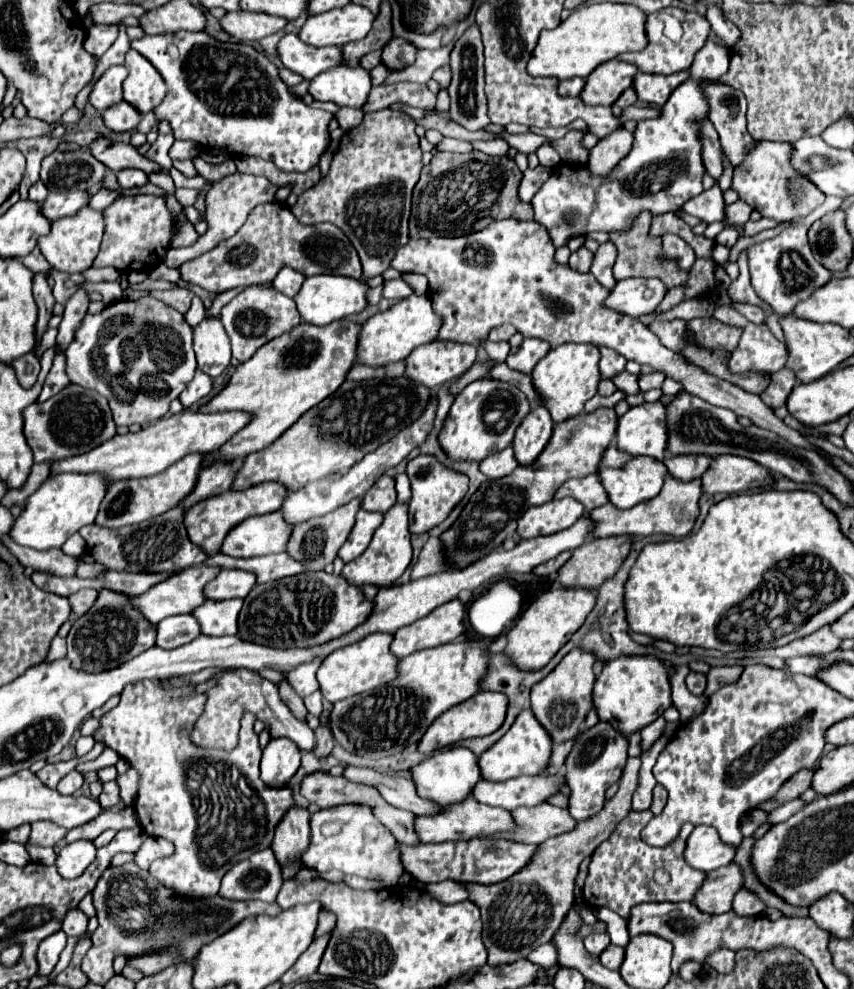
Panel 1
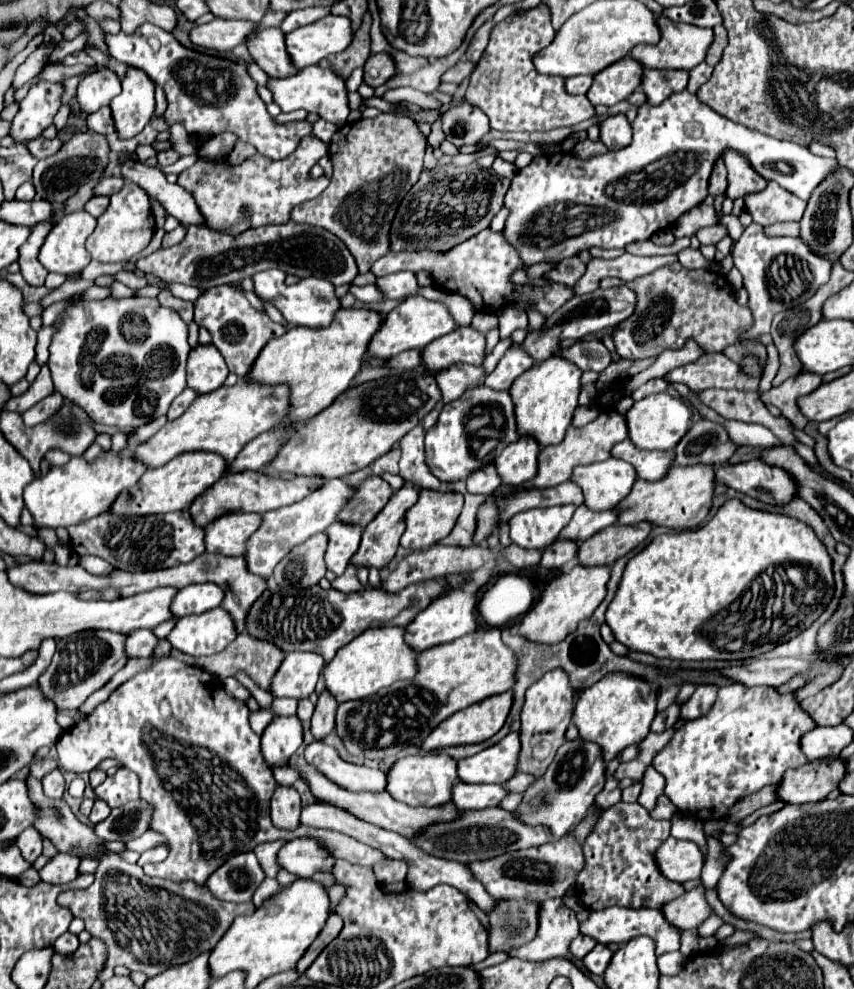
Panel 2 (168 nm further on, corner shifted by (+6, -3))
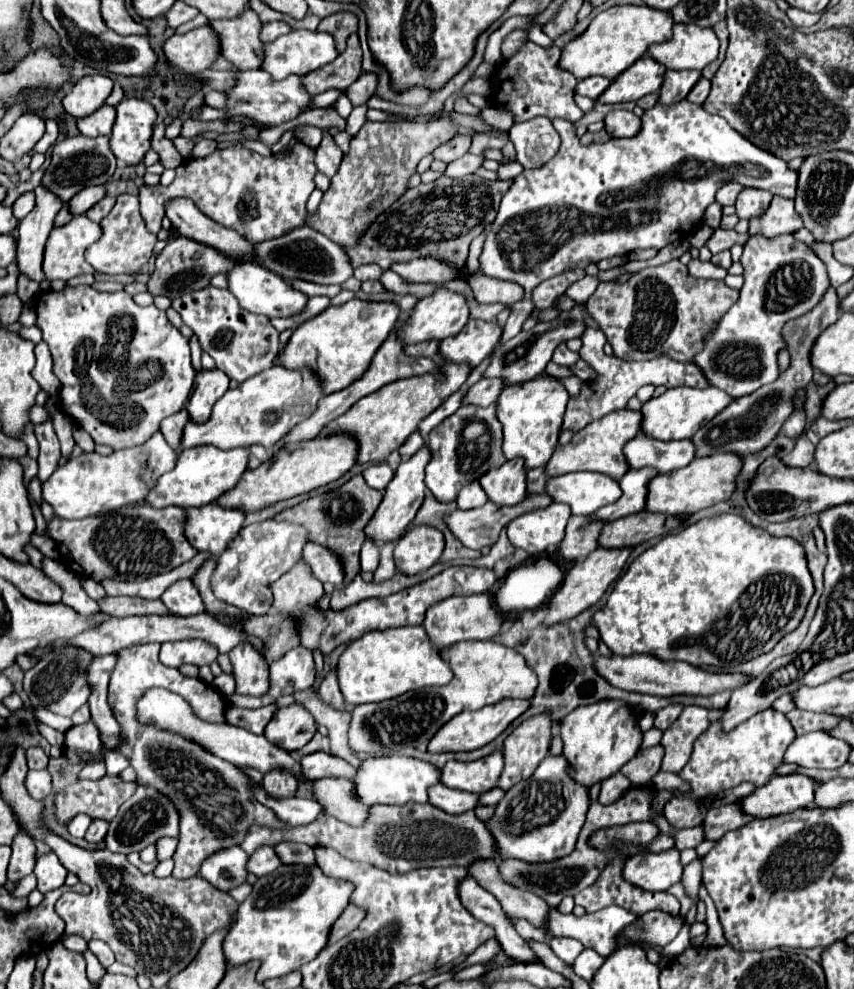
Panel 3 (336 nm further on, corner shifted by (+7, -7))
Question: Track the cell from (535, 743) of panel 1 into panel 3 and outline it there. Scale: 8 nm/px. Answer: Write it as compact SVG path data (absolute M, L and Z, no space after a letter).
M500 751L472 763L448 761L440 769L440 783L468 793L484 793L496 787L502 767L504 767L504 757Z

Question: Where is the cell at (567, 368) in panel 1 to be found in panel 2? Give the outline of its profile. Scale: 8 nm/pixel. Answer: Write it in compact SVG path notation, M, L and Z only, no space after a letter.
M551 355L543 363L535 363L527 369L509 389L511 399L515 403L515 419L521 435L531 435L539 441L541 447L559 443L571 425L573 413L579 405L581 393L581 371L569 359L561 355Z

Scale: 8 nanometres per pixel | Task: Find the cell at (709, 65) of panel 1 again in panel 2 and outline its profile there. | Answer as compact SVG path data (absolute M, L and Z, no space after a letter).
M705 61L699 63L699 67L693 67L693 69L689 71L689 85L687 85L687 91L695 93L695 91L711 77L711 73L713 73L713 67L709 67Z

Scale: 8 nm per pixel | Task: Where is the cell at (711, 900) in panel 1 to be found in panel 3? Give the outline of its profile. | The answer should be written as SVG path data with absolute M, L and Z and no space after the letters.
M648 911L646 915L638 917L638 923L634 923L634 927L626 927L618 943L664 947L678 935L680 929L682 917L672 917L662 911Z

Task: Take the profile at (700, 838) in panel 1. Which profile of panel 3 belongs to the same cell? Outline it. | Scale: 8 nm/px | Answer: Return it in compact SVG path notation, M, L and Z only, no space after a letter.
M670 849L656 855L636 855L624 863L622 877L646 891L666 891L682 877L680 851Z

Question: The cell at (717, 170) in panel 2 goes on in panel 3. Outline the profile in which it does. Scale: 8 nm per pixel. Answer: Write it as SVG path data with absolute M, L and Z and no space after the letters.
M726 183L718 193L716 193L716 201L720 205L734 205L736 203L736 197L738 193L742 191L744 187L740 183Z

